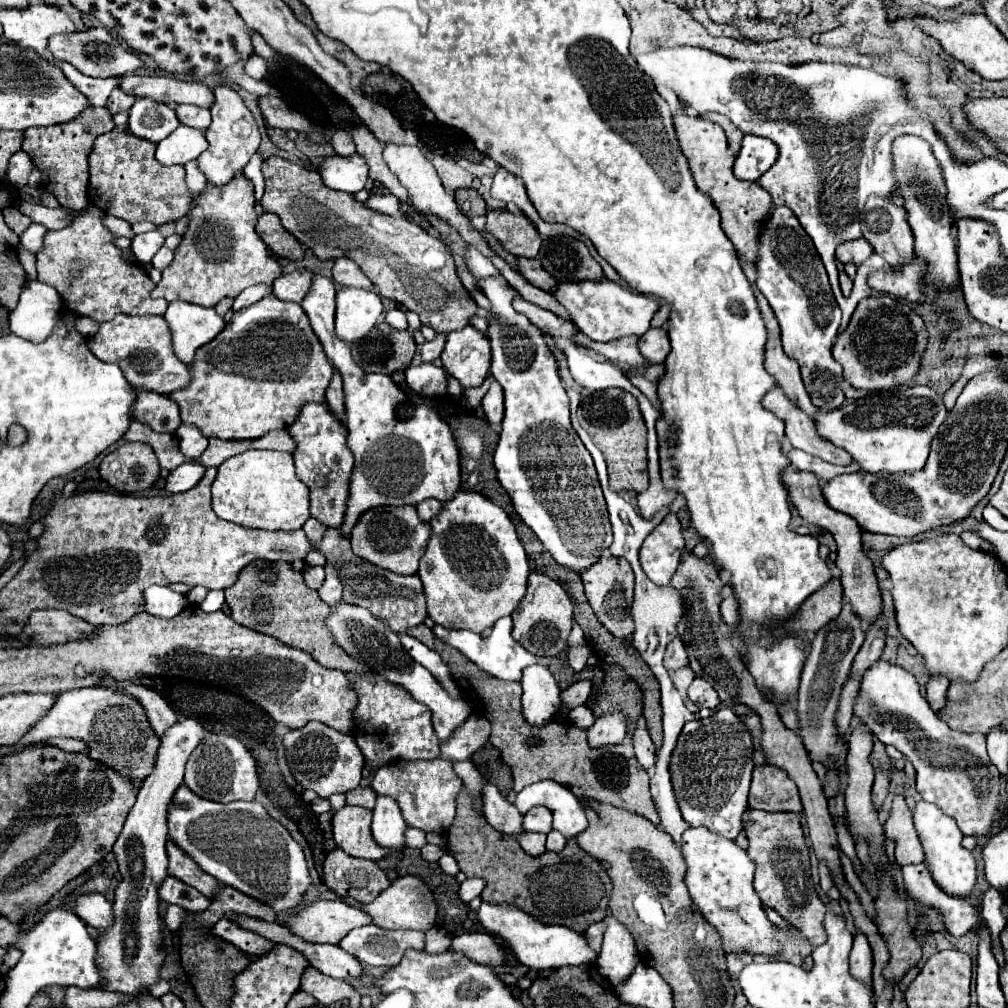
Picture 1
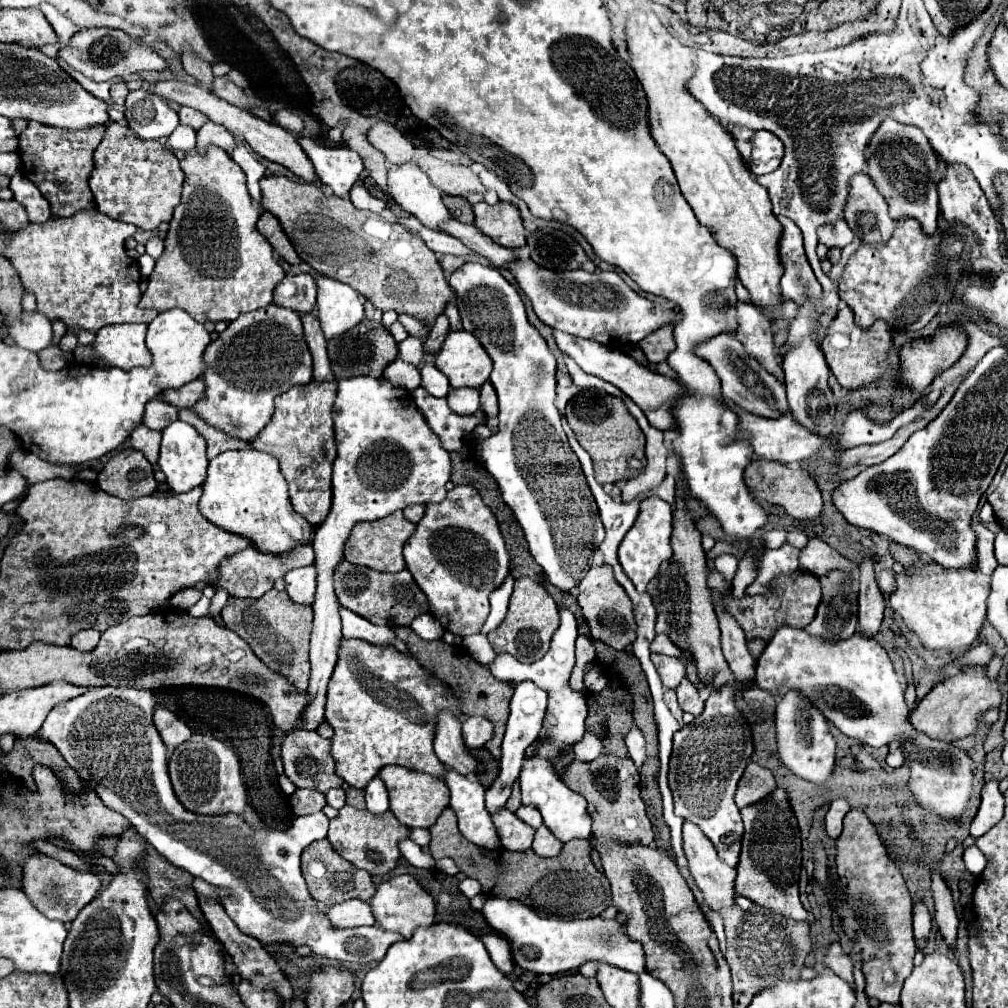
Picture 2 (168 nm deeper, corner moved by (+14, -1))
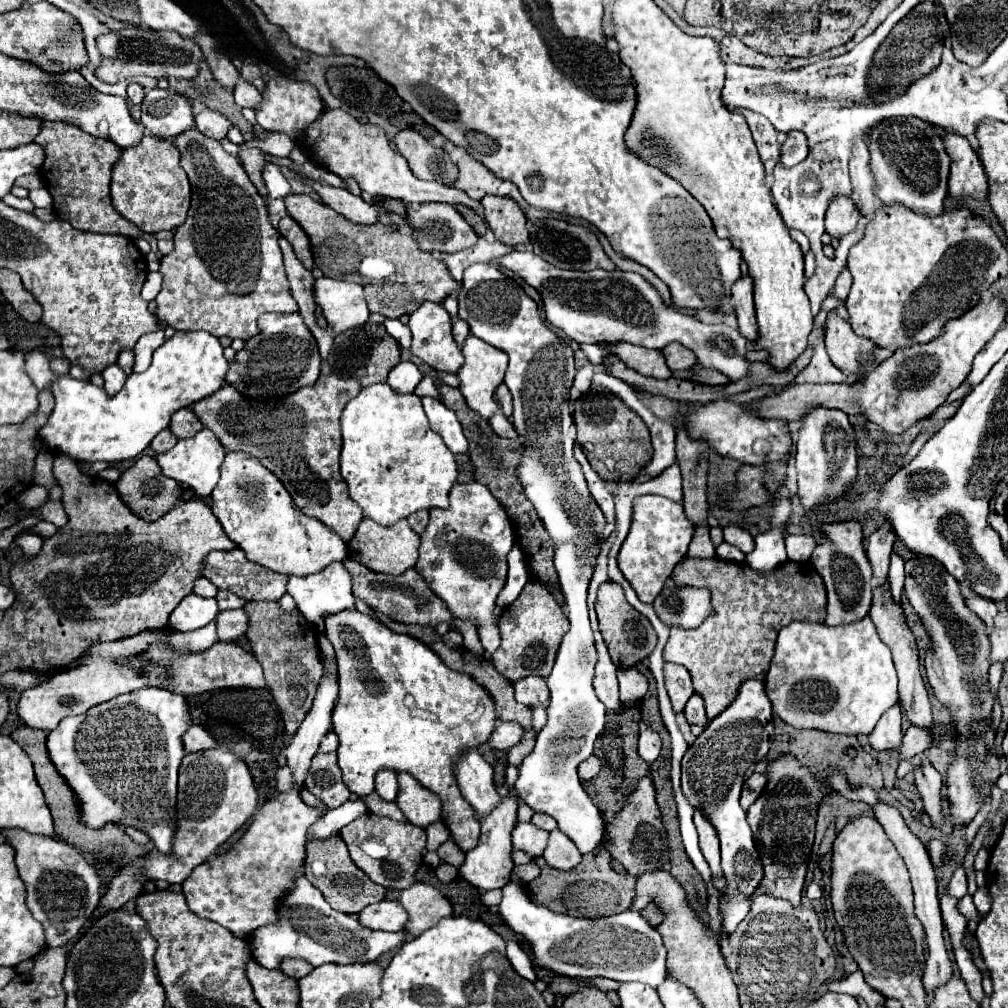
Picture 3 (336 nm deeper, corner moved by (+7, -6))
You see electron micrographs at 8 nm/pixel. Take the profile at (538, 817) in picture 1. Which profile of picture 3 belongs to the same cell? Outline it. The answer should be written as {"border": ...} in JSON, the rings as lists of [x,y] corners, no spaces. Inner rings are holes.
{"border":[[[535,814],[531,822],[533,822],[535,826],[539,826],[539,828],[547,830],[547,832],[551,832],[551,830],[555,830],[555,828],[557,828],[555,818],[551,818],[551,816],[547,816],[547,814]]]}

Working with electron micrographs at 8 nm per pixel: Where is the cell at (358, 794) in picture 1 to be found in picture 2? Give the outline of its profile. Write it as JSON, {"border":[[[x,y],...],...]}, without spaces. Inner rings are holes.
{"border":[[[350,787],[346,791],[346,805],[350,807],[356,807],[356,809],[364,809],[366,803],[364,803],[364,789],[354,789]]]}

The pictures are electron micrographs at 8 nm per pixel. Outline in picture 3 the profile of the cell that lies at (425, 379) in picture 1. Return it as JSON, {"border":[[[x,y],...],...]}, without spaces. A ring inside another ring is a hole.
{"border":[[[401,360],[387,378],[387,384],[397,392],[397,394],[411,394],[415,390],[415,386],[421,382],[423,374],[421,370],[409,362],[409,360]]]}

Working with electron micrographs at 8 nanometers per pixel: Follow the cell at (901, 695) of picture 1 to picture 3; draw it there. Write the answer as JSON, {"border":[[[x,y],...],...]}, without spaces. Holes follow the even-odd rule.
{"border":[[[869,616],[841,626],[809,620],[787,624],[777,636],[765,690],[785,724],[831,734],[869,734],[881,714],[899,702],[891,650],[877,636]]]}

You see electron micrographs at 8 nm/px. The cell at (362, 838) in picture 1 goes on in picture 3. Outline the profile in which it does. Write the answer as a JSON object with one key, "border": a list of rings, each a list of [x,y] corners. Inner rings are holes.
{"border":[[[365,814],[341,830],[351,860],[379,886],[391,890],[405,890],[415,884],[415,872],[423,860],[421,852],[425,848],[425,830],[409,822],[395,822],[391,818],[381,818],[375,814]]]}

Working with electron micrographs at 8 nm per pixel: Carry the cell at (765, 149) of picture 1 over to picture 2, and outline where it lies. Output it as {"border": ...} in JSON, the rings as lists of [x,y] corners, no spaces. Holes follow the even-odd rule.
{"border":[[[756,131],[754,137],[750,139],[750,143],[752,143],[750,159],[744,161],[746,167],[750,169],[750,173],[764,175],[764,173],[774,171],[784,155],[782,141],[776,135],[772,135],[770,131]]]}

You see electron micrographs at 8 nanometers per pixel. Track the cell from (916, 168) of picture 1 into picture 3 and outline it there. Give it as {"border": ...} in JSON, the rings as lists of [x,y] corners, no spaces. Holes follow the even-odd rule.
{"border":[[[915,116],[885,118],[869,132],[869,154],[875,192],[883,204],[901,202],[913,212],[925,216],[937,216],[943,212],[949,178],[949,156],[943,148],[939,126],[923,122]]]}

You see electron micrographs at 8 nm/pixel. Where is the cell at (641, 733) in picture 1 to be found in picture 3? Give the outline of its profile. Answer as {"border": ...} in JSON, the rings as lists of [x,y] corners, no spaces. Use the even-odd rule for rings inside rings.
{"border":[[[649,728],[643,730],[639,734],[639,756],[647,764],[653,764],[659,758],[659,752],[661,752],[661,738],[659,738],[659,734],[649,730]]]}

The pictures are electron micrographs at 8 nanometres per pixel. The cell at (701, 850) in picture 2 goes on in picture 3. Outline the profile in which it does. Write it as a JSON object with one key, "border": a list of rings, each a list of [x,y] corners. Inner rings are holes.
{"border":[[[695,810],[693,820],[695,820],[697,832],[699,832],[699,846],[701,846],[701,852],[703,852],[705,860],[709,862],[713,876],[721,878],[721,866],[719,866],[719,838],[717,838],[715,826],[713,826],[709,820],[705,820],[705,814],[701,814],[699,810]]]}

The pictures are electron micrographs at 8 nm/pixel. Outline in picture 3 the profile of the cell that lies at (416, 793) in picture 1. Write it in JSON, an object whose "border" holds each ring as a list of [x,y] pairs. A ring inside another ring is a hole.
{"border":[[[399,772],[397,806],[403,810],[407,820],[419,828],[427,828],[441,818],[439,796],[423,788],[409,772]]]}

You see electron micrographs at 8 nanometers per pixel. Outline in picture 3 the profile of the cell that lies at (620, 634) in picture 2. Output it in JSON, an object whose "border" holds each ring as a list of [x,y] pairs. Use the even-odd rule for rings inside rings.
{"border":[[[605,582],[601,584],[597,592],[597,602],[595,602],[595,612],[599,618],[599,628],[603,634],[603,640],[607,644],[609,656],[617,668],[633,668],[637,662],[647,658],[655,644],[657,644],[657,634],[651,626],[651,622],[641,616],[627,600],[623,594],[623,588],[615,582]]]}

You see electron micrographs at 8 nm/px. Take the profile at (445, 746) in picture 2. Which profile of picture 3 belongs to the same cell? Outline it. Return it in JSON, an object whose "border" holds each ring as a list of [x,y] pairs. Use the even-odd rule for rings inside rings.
{"border":[[[467,750],[455,760],[455,776],[461,794],[479,816],[489,816],[501,802],[493,784],[493,768],[477,750]]]}

